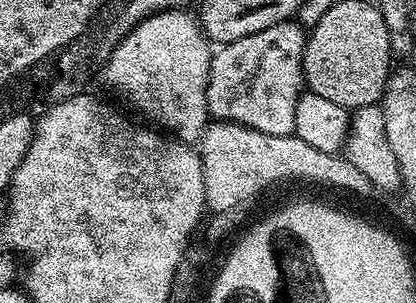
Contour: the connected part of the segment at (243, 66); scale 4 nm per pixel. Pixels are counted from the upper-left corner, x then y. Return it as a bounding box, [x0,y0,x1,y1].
[207,19,307,136]

